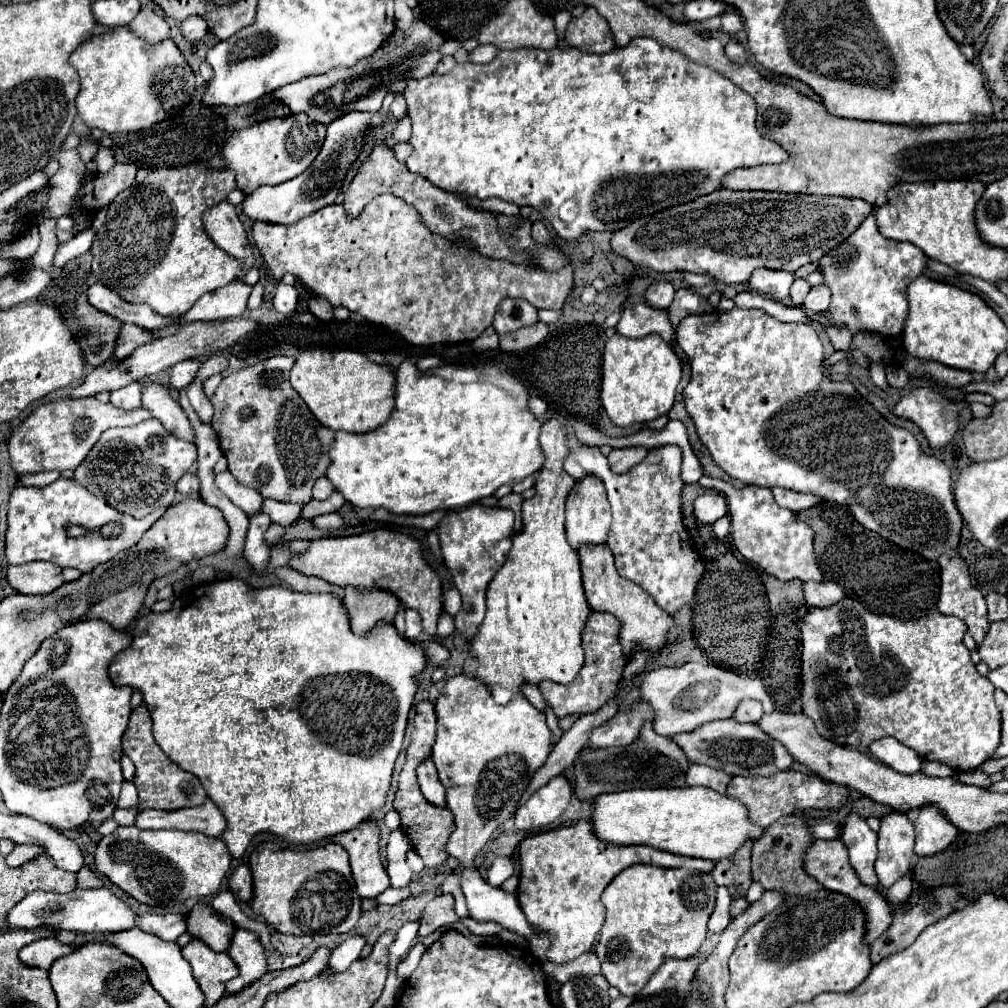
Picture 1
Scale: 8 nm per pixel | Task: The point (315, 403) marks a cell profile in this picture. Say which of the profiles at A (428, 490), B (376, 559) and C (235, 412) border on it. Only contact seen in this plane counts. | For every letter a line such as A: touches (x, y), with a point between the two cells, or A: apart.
A: touches (387, 417)
B: apart
C: touches (304, 400)

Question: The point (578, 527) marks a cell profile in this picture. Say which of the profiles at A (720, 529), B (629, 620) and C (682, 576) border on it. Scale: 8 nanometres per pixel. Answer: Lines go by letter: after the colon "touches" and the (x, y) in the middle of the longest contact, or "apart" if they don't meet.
A: apart
B: touches (591, 546)
C: touches (607, 500)

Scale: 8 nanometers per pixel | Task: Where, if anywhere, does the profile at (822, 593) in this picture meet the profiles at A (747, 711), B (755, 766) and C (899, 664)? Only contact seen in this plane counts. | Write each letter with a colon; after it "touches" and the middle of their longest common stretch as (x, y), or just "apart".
A: apart
B: apart
C: touches (827, 605)

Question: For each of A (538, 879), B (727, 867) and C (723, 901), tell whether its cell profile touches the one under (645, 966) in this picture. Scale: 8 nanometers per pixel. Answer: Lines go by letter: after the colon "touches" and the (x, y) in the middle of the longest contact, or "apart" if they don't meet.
A: touches (628, 867)
B: touches (714, 880)
C: touches (713, 908)

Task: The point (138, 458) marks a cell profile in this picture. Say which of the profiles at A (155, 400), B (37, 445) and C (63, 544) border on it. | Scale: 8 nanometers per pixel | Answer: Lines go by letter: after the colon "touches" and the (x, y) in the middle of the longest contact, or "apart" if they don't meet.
A: touches (169, 431)
B: touches (105, 431)
C: touches (113, 507)

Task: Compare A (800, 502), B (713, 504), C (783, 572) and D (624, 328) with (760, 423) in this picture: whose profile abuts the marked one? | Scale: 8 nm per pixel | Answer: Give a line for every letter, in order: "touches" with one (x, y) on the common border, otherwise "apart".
A: touches (797, 491)
B: apart
C: touches (755, 485)
D: touches (680, 346)

